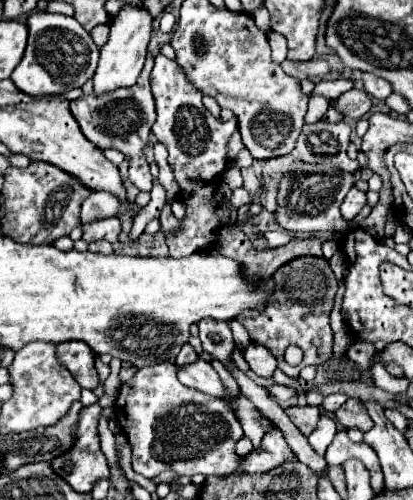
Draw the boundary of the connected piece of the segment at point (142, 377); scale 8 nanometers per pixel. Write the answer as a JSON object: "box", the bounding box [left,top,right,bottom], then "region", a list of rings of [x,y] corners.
{"box":[114,360,296,478],"region":[[[212,360],[210,364],[226,386],[226,398],[214,398],[212,394],[182,386],[176,378],[174,362],[158,362],[154,366],[140,368],[130,384],[126,382],[120,386],[114,414],[122,432],[132,444],[134,472],[146,478],[154,478],[166,470],[172,470],[178,476],[204,474],[226,478],[238,470],[246,474],[268,472],[270,468],[296,458],[282,438],[282,432],[276,426],[270,426],[266,416],[262,416],[262,426],[266,426],[266,438],[262,438],[262,446],[246,456],[234,454],[234,446],[244,434],[234,410],[230,410],[230,398],[236,398],[240,388],[218,360]]]}

